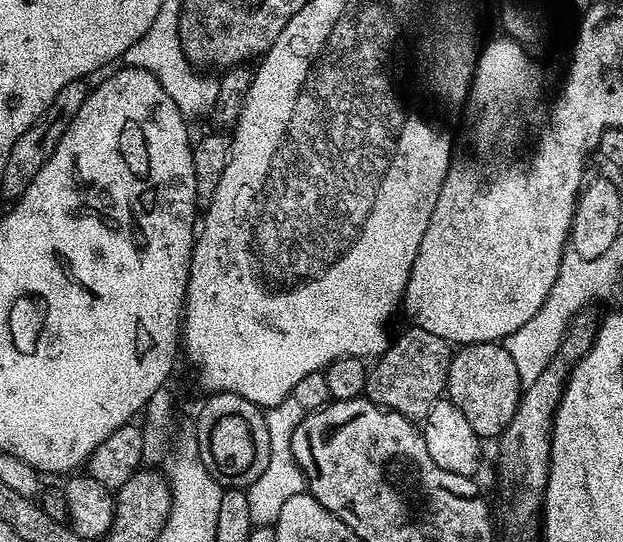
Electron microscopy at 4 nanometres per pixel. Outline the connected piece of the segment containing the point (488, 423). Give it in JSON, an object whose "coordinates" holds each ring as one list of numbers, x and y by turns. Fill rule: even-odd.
{"coordinates":[[495,341,460,346,450,356,445,388,447,400,463,411,475,435,482,439,500,438,511,419,515,419,523,392,515,362,507,355,504,344]]}

